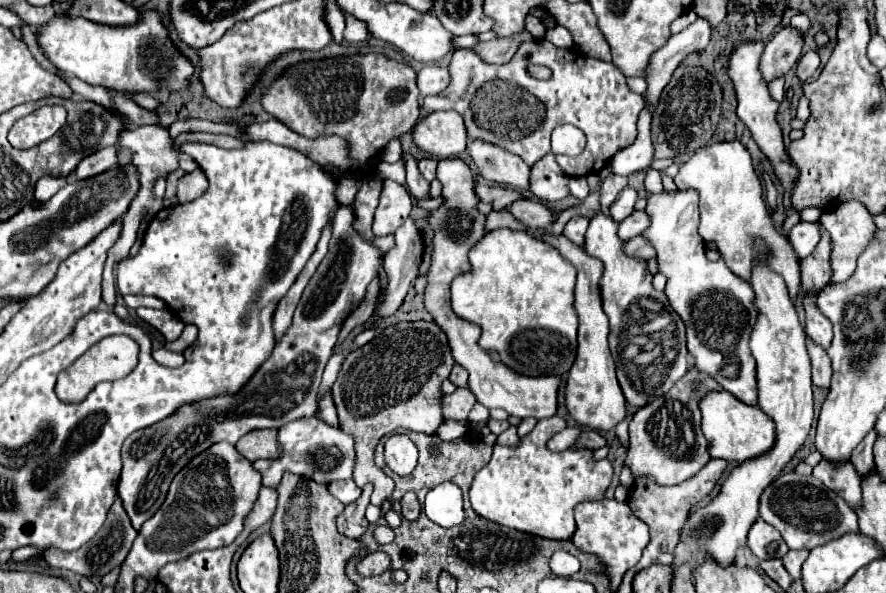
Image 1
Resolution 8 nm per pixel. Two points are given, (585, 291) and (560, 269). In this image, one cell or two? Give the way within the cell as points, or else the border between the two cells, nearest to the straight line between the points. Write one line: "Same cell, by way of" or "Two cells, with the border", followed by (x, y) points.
Two cells, with the border (543, 240), (553, 244), (554, 248), (557, 248), (558, 252), (577, 270), (574, 306), (578, 315), (579, 328), (577, 333), (576, 359), (570, 369)

